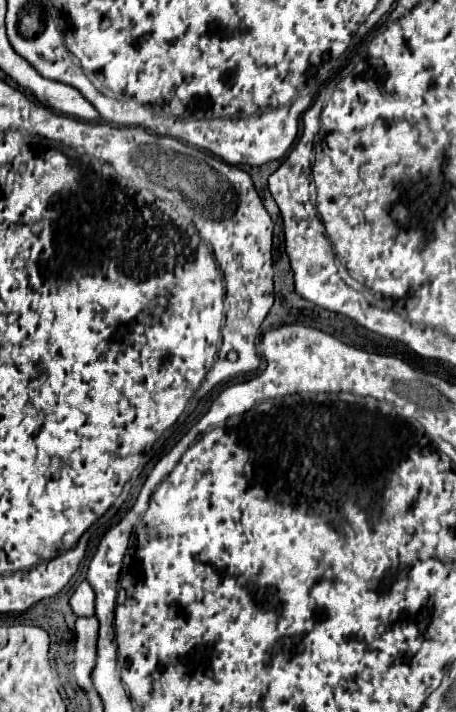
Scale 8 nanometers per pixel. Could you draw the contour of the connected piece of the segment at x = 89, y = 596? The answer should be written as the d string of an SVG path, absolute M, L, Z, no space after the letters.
M87 580L77 586L69 604L77 616L93 616L95 614L95 592Z

